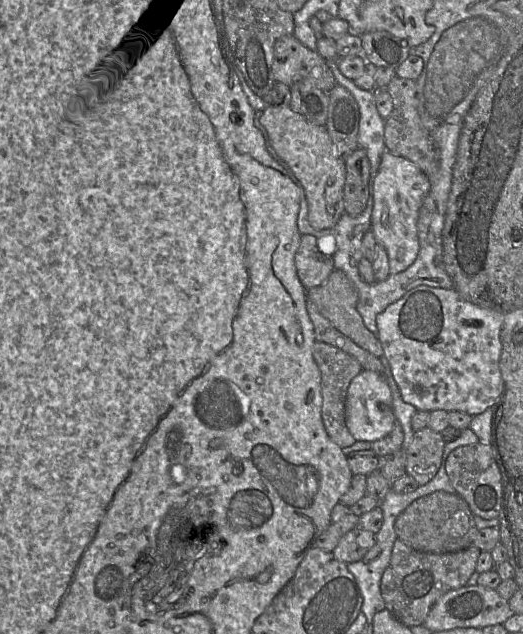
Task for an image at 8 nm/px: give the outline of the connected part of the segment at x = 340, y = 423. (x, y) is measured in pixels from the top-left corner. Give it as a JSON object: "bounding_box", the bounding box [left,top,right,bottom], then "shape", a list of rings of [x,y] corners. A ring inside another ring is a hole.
{"bounding_box":[313,341,363,448],"shape":[[[315,341],[313,346],[313,357],[321,374],[321,414],[325,430],[330,439],[340,448],[349,447],[356,440],[346,426],[346,396],[351,381],[363,370],[363,368],[358,360],[351,355],[323,342]]]}

